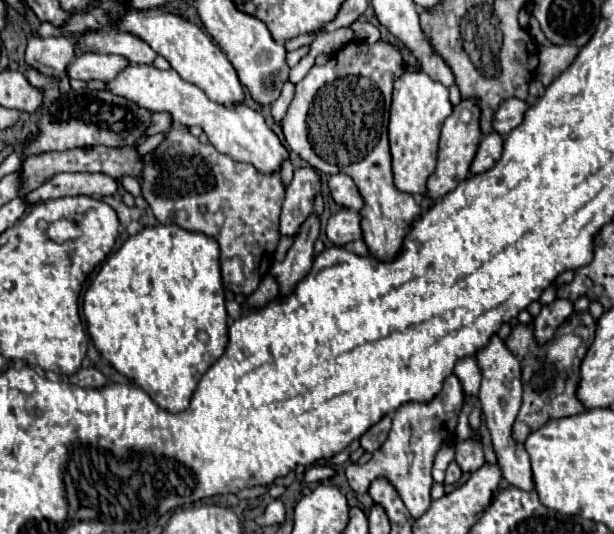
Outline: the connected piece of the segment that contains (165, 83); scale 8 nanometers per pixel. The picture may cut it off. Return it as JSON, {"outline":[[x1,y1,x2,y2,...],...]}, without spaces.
{"outline":[[130,65,114,81,108,83,108,89,114,95,132,99,136,105,152,113,168,111,180,125,202,127,216,151,232,157,234,161,252,163,256,171,264,175,276,173,282,167,282,161,288,159,288,149,282,145,278,135,266,125,264,117,258,111,250,109,248,105,238,105,230,109,220,103,214,103,200,87,184,81,174,69,160,71,154,65]]}

